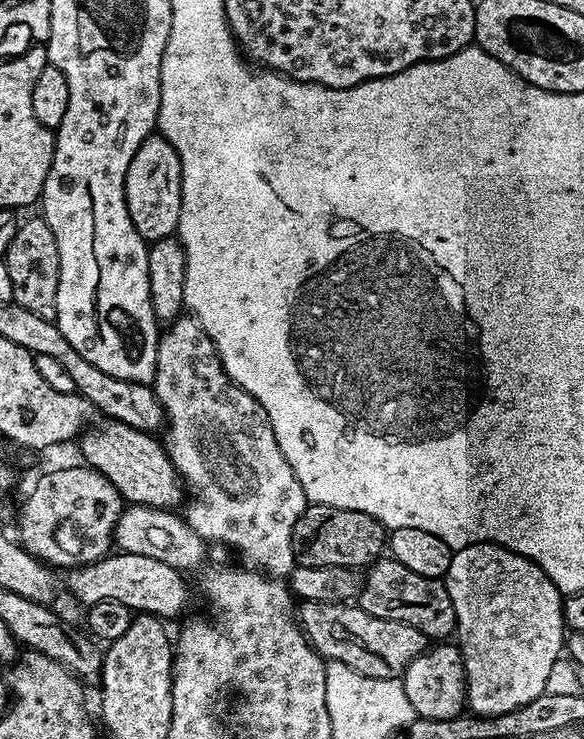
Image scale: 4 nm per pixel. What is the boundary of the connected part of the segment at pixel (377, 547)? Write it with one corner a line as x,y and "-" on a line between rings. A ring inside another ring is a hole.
309,503
292,527
292,558
301,568
342,566
353,570
367,569
386,552
386,529
370,514
342,510
338,506

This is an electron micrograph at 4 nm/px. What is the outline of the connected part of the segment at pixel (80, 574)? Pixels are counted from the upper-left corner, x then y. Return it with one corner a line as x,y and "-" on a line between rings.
116,550
100,560
71,569
67,576
68,591
84,606
111,598
113,602
122,602
122,606
132,609
133,613
158,616
168,622
188,608
185,573
174,566
166,566
166,562
158,562
158,558
146,558
143,554

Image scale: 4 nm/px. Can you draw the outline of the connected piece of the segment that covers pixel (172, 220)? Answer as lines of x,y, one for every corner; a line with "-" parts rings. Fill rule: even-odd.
153,134
138,146
134,158
130,158
130,170
126,170
124,193
128,213
146,242
161,240
179,229
182,214
182,166
181,157
171,142
159,134

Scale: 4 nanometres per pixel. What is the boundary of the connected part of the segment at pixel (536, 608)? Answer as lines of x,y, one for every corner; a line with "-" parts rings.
471,544
453,551
450,570
443,576
456,611
458,647
464,659
466,704
478,716
501,716
545,695
546,678
566,648
564,596
543,567
498,544

